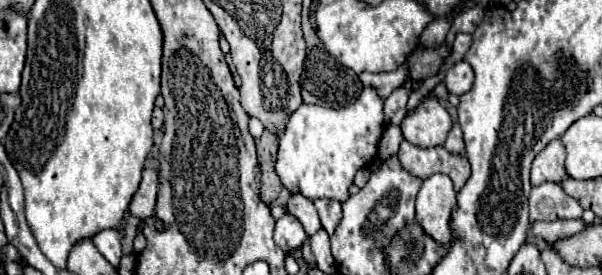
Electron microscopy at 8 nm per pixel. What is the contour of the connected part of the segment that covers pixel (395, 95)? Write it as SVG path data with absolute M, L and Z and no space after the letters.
M398 88L390 94L390 98L384 102L384 118L388 124L400 124L406 116L406 102L408 102L410 90Z

